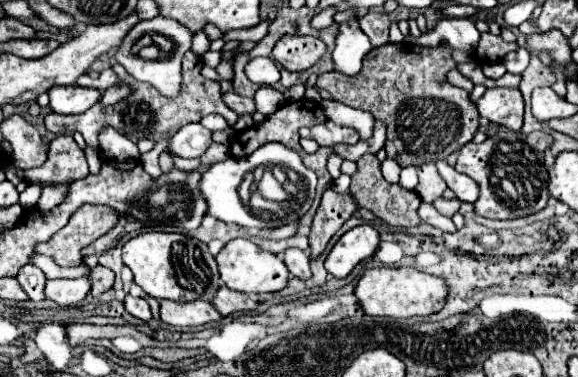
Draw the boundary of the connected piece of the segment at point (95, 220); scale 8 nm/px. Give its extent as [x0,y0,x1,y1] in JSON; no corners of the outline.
[36,206,118,266]

